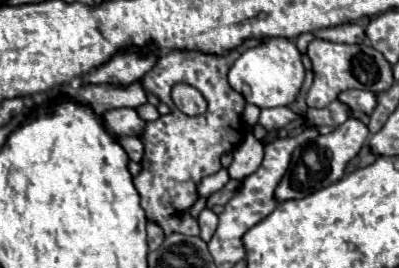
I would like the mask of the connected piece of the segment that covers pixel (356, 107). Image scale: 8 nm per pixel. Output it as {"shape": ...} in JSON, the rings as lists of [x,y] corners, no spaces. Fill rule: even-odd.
{"shape":[[[349,89],[349,91],[339,93],[337,99],[341,103],[345,103],[353,113],[365,113],[365,115],[371,115],[377,105],[377,93],[373,93],[373,91]]]}

